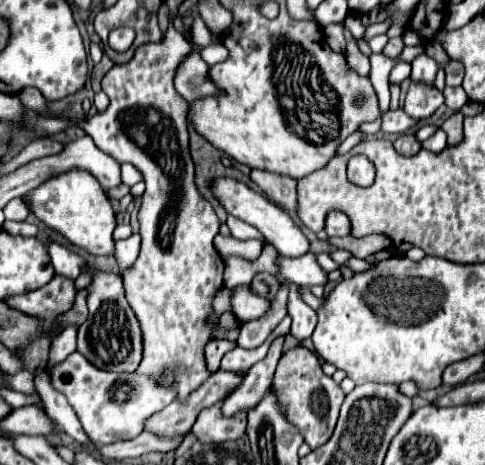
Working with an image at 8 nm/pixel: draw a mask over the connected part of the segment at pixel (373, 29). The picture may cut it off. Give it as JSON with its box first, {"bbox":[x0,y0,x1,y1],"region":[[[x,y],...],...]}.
{"bbox":[363,20,391,42],"region":[[[385,20],[385,22],[375,22],[375,24],[369,24],[369,26],[365,28],[363,40],[367,42],[369,38],[373,38],[373,36],[377,36],[377,34],[385,34],[385,32],[387,32],[387,28],[389,28],[389,24],[391,24],[391,20]]]}

